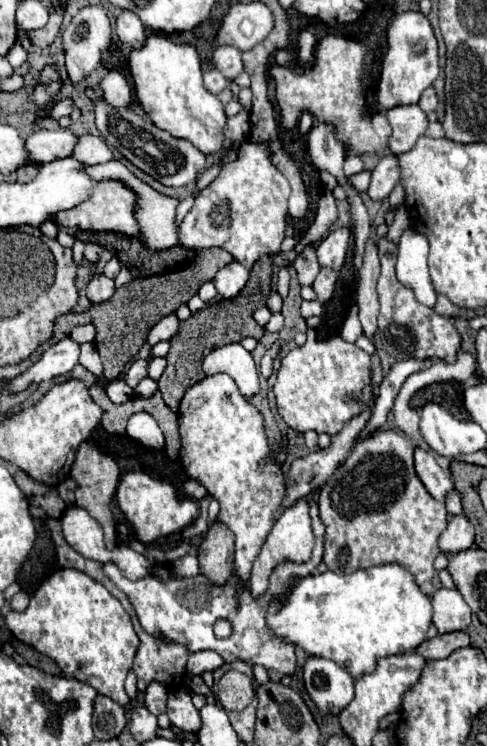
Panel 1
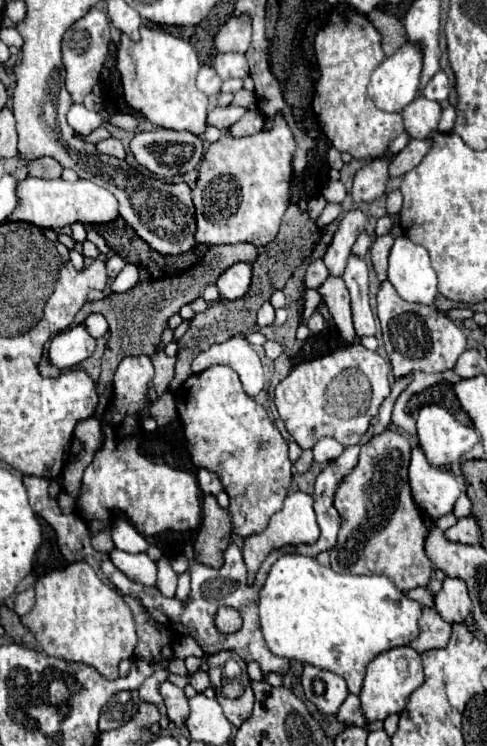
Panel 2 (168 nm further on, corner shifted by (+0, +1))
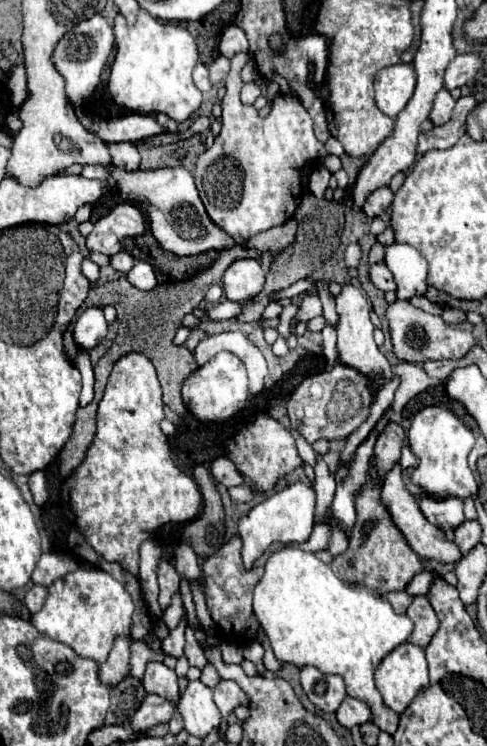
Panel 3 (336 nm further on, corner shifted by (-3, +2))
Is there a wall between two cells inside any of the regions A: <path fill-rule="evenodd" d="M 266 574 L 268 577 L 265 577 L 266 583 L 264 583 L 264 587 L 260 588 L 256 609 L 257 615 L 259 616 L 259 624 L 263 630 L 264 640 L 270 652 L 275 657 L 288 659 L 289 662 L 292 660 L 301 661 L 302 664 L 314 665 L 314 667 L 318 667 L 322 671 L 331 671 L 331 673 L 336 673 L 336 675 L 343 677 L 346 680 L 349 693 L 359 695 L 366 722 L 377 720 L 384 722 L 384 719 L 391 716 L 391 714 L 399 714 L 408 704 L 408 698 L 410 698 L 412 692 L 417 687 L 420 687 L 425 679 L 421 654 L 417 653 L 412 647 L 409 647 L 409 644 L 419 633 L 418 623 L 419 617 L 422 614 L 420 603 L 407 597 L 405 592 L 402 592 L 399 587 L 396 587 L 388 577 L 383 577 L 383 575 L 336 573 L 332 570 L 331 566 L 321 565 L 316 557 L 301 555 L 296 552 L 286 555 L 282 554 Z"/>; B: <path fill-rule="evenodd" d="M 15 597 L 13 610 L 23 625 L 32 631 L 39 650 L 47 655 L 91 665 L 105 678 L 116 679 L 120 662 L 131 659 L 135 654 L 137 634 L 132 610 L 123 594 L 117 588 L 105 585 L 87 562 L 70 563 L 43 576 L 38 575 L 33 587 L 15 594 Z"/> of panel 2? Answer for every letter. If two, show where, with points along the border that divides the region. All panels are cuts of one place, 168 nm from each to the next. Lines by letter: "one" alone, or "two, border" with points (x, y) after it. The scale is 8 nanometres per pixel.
A: two, border (408, 646), (394, 646), (380, 652), (366, 666), (359, 694)
B: two, border (34, 586), (35, 602), (33, 607), (20, 616)

